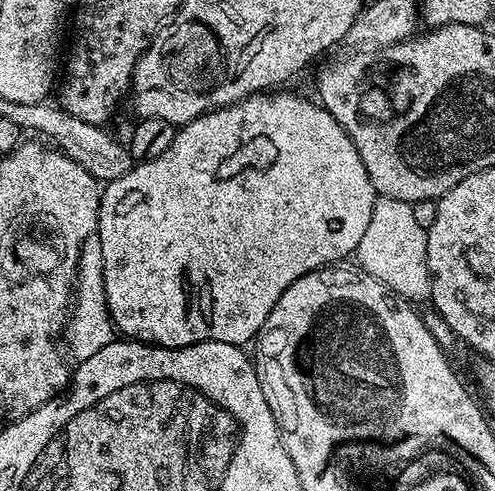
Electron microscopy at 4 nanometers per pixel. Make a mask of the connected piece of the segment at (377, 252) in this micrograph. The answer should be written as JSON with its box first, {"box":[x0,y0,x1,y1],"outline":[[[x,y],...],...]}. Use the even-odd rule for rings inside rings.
{"box":[357,197,431,301],"outline":[[[393,197],[376,198],[373,217],[357,252],[357,263],[364,271],[387,284],[408,301],[430,300],[431,274],[427,264],[427,228],[413,218],[413,206]],[[359,259],[359,260],[358,260]]]}

